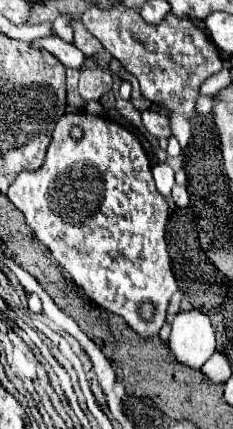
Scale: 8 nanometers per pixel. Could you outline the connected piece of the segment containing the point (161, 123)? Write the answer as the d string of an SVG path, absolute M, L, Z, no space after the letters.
M143 111L141 113L141 119L143 119L143 125L145 129L153 135L153 137L169 137L171 135L171 129L169 129L169 119L165 115L159 115L159 113L153 113L153 111Z

